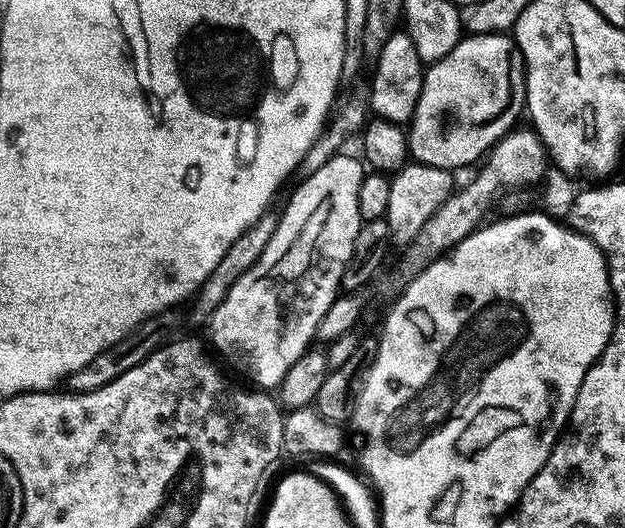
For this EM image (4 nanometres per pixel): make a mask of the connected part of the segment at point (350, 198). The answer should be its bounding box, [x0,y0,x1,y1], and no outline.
[207,154,367,390]

